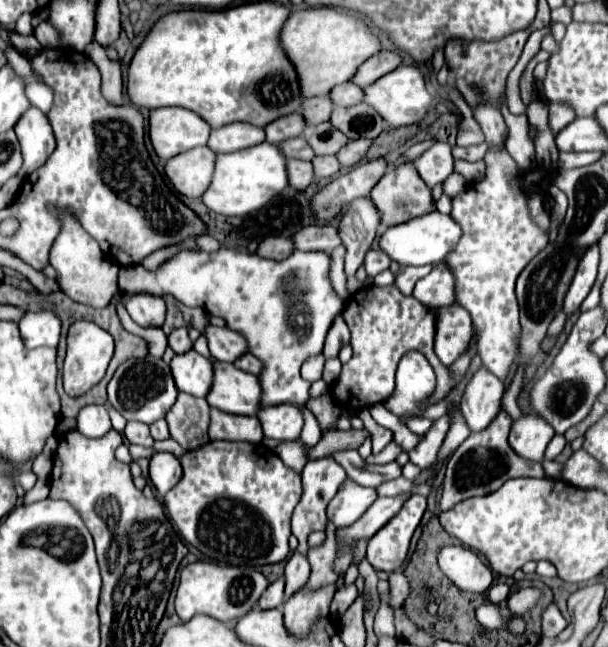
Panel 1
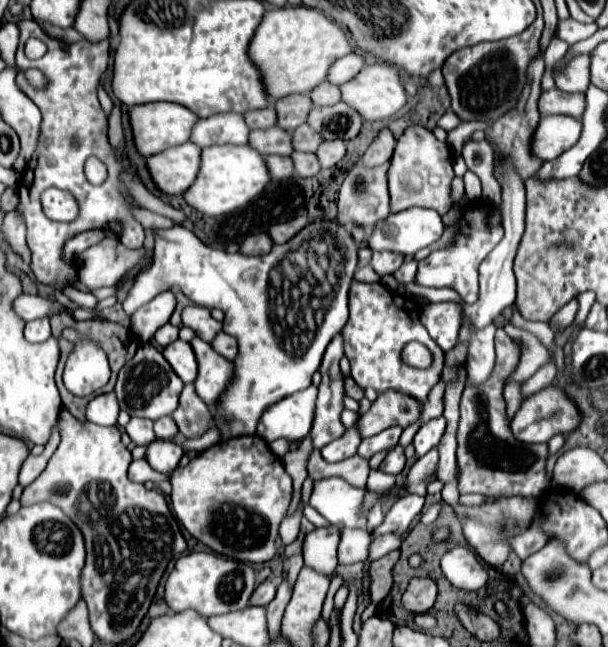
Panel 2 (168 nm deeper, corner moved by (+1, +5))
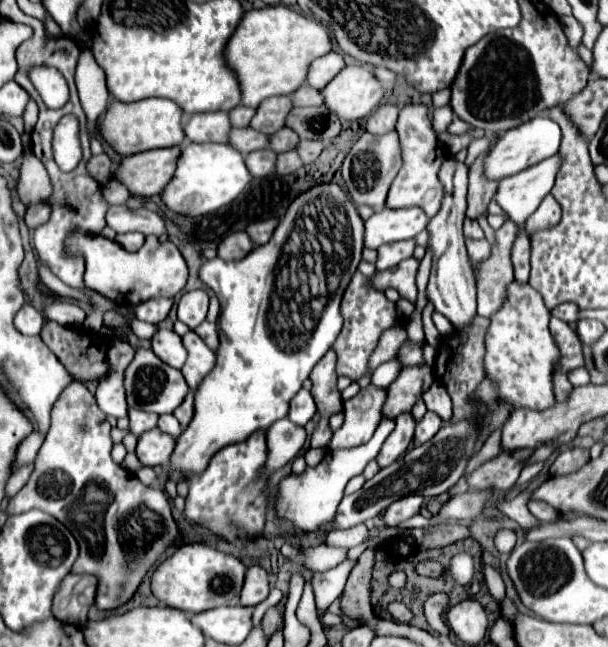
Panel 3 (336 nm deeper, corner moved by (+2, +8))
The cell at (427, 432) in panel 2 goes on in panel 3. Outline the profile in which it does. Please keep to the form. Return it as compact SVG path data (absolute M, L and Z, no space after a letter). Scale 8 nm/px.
M427 412L415 428L415 442L425 444L427 440L431 440L435 436L435 432L439 428L441 428L441 418L435 412Z

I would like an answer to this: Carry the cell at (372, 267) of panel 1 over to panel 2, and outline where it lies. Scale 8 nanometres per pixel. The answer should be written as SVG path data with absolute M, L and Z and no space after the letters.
M384 251L384 253L374 253L370 265L372 265L374 271L382 277L382 275L390 275L390 273L394 273L402 263L404 263L404 255Z

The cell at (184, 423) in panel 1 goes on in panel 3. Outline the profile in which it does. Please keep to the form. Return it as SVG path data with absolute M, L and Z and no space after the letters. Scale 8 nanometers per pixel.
M189 392L187 398L183 400L183 404L173 414L179 420L181 428L187 428L189 422L191 422L191 418L193 418L193 412L195 412L195 400L193 400L193 392Z

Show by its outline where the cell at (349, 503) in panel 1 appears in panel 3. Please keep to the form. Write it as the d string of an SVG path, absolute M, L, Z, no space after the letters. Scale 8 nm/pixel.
M383 418L381 424L377 426L373 438L369 442L365 442L363 446L357 448L347 448L347 450L335 450L335 452L327 452L325 458L315 466L315 468L307 468L303 476L287 476L281 486L279 486L279 498L277 498L277 512L287 518L289 522L293 522L295 526L299 526L303 532L313 532L313 530L321 530L325 524L329 524L335 516L335 510L341 502L341 498L345 496L345 486L347 482L361 474L363 468L367 466L369 460L373 460L385 438L393 432L395 428L394 420Z

